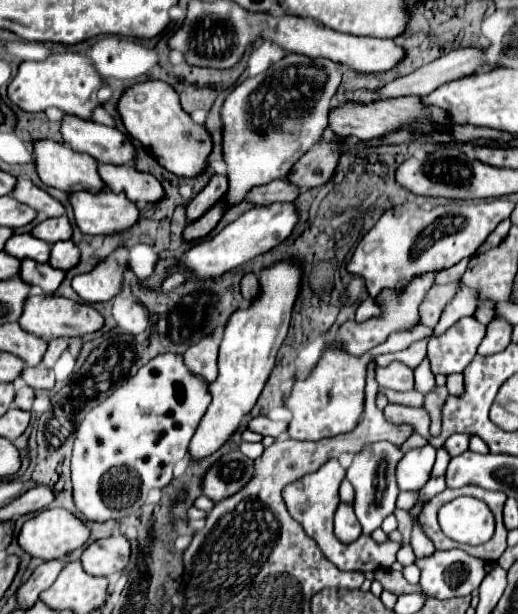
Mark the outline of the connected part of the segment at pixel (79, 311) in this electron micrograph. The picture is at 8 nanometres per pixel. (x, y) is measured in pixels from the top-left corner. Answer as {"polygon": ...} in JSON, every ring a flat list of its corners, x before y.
{"polygon":[[29,296,29,300,25,302,25,310,23,310,19,324,21,324,21,328,25,328,25,332,31,332,35,336,51,340,51,338,59,338,59,336,71,338,71,336,83,336,83,334,97,332,97,330,103,328,105,320,89,304,81,304,81,302,59,298,59,296,51,296,51,298]]}

